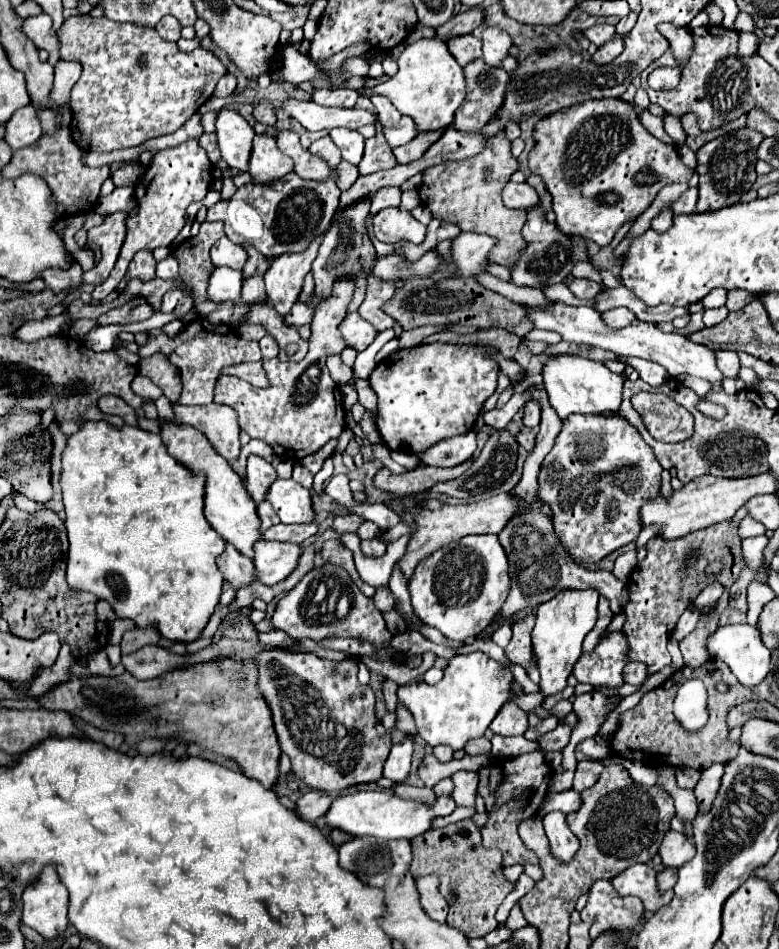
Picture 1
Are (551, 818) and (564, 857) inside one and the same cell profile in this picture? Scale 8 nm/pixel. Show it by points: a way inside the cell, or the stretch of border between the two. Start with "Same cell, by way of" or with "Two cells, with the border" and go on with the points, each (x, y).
Same cell, by way of (563, 848)

